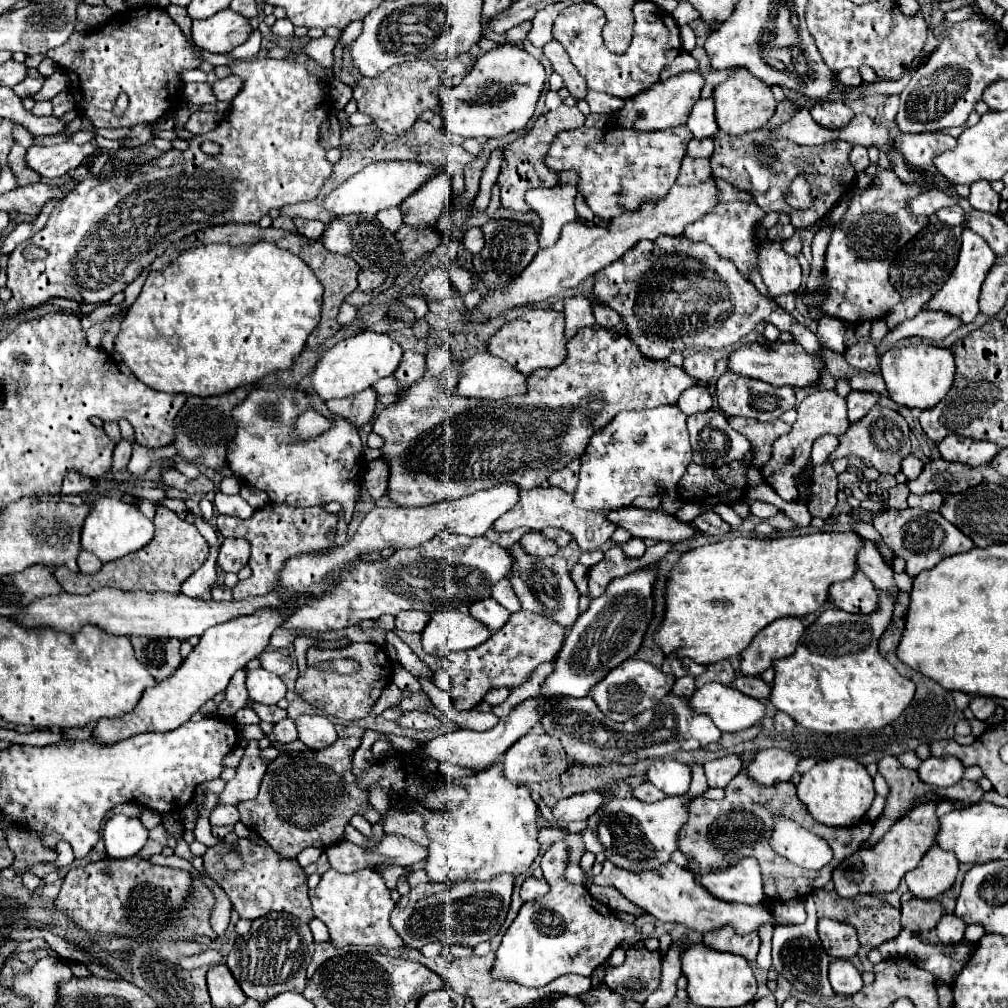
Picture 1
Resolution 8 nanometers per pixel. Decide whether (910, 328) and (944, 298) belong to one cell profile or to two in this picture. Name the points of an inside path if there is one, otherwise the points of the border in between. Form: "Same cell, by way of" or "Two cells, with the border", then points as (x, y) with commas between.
Two cells, with the border (926, 310), (945, 312), (947, 315), (960, 319), (960, 322), (962, 324)

